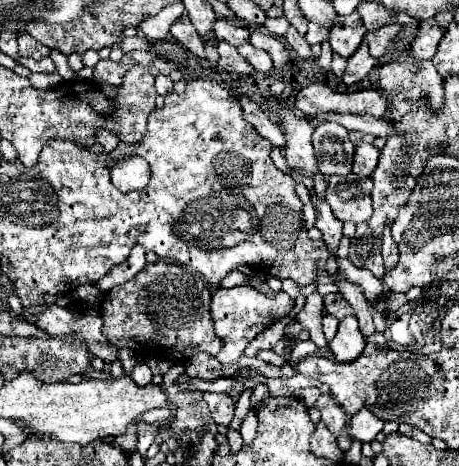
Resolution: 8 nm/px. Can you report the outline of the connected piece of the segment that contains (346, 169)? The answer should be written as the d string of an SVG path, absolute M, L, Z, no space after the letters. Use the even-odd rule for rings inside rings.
M322 123L314 129L312 133L312 145L314 145L314 153L318 155L318 163L320 163L320 173L322 175L348 175L352 171L352 161L354 161L354 145L348 139L348 131L344 127L340 127L338 123Z

